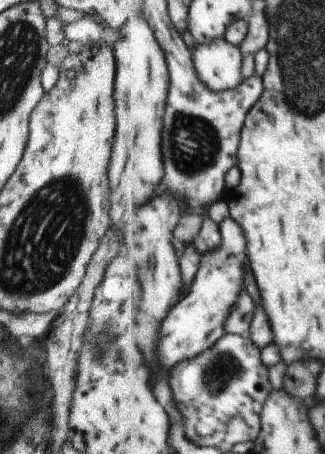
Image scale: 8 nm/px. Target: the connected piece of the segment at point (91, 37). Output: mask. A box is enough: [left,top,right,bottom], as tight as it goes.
[63,18,116,46]

